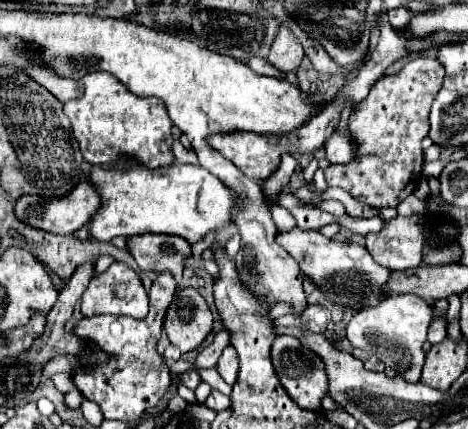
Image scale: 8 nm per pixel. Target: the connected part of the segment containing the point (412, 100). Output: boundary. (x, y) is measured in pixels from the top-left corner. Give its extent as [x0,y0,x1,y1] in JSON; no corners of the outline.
[325,58,445,208]

